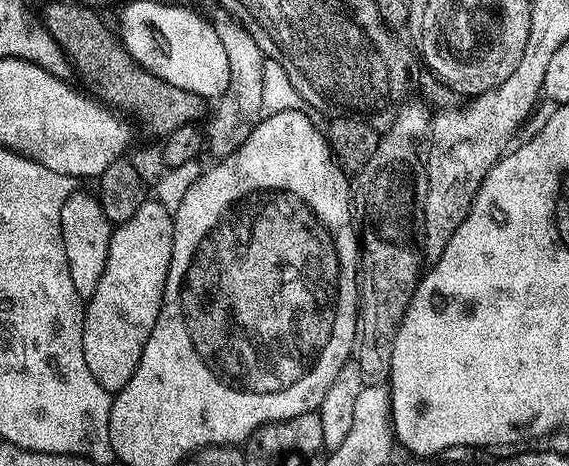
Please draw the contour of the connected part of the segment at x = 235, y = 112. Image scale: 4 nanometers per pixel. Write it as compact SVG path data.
M231 23L221 30L222 47L226 47L226 59L230 59L230 83L226 91L215 98L216 110L207 118L206 149L213 153L216 159L228 157L254 131L254 127L262 119L262 73L265 56L260 52L258 43L239 24Z

